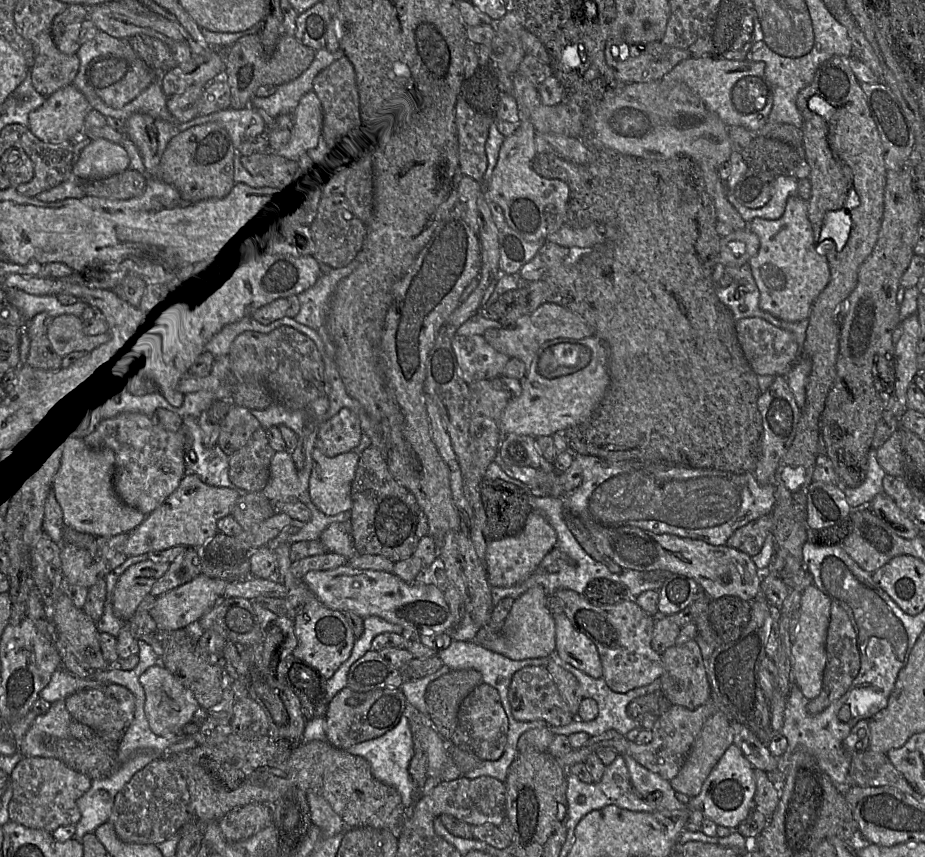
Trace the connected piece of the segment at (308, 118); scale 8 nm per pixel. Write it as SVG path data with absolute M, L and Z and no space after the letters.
M314 90L304 94L293 113L290 139L283 147L271 151L287 159L297 158L314 148L322 133L323 109Z

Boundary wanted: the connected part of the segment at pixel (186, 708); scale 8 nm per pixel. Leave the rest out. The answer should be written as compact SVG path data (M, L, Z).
M160 662L149 667L139 679L145 694L145 714L152 731L166 738L176 737L190 723L201 707L190 690L185 688Z

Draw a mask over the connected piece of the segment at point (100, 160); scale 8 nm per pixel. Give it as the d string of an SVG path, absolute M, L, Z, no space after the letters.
M94 138L82 149L73 173L81 180L104 179L126 170L129 162L123 146L104 138Z

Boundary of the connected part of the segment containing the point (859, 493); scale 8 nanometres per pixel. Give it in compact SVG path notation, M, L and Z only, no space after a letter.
M870 449L867 456L867 472L864 481L857 487L843 487L847 503L852 510L867 507L882 491L882 481L886 473L876 457L876 449Z

